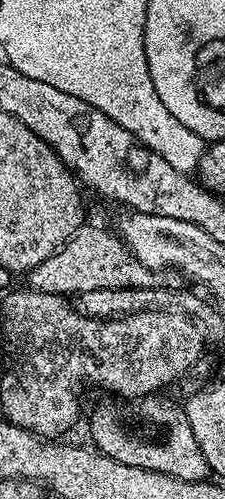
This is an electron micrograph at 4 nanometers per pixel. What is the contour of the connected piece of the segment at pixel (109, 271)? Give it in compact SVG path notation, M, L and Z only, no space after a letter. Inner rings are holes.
M83 225L57 251L28 271L28 286L35 291L66 297L80 297L91 289L173 289L178 286L178 272L172 269L152 271L127 249L120 235L110 228L109 231L105 227Z

